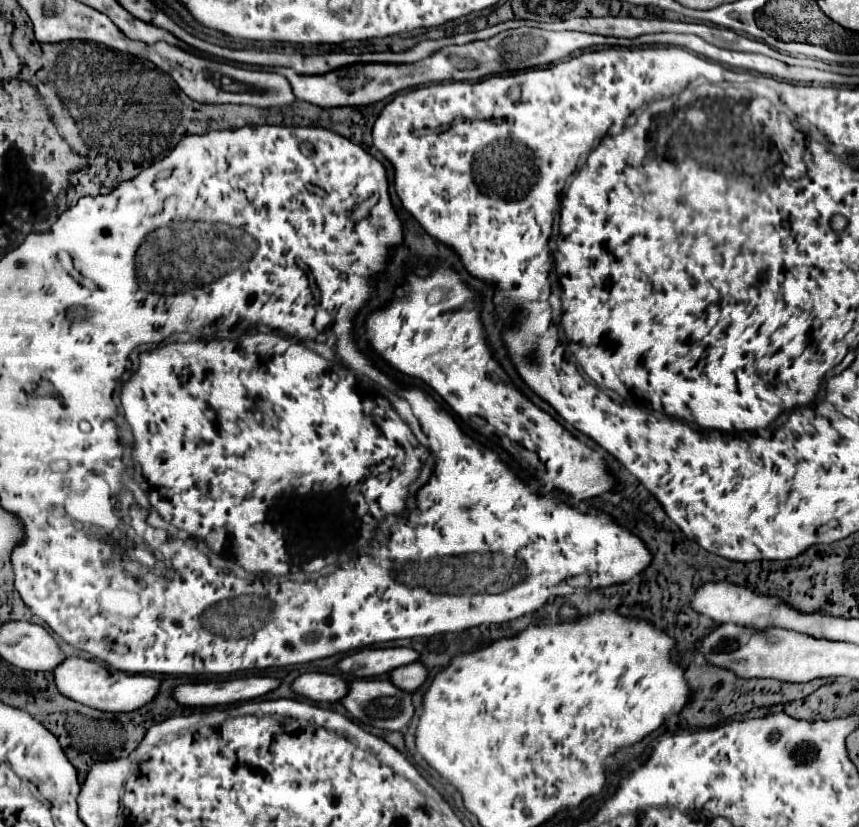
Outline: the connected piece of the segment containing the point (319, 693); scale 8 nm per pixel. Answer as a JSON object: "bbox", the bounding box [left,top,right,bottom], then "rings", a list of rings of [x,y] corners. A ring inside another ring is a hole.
{"bbox":[293,672,349,702],"rings":[[[305,672],[293,682],[293,690],[313,702],[341,702],[349,692],[349,682],[337,674]]]}

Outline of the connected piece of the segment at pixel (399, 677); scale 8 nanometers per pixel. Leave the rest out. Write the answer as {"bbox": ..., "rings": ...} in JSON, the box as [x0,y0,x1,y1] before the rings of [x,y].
{"bbox":[391,662,429,692],"rings":[[[413,662],[409,666],[401,666],[401,668],[393,670],[391,672],[391,682],[395,686],[399,686],[401,690],[405,690],[405,692],[415,692],[423,686],[427,676],[429,676],[429,672],[427,672],[425,664]]]}

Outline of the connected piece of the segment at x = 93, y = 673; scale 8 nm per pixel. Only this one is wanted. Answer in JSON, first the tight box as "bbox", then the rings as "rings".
{"bbox":[53,656,159,712],"rings":[[[75,656],[67,658],[53,674],[61,694],[103,712],[133,712],[153,702],[155,696],[159,694],[159,680],[153,676],[145,676],[145,674],[129,676],[123,672],[109,672],[107,668],[103,668],[93,660],[83,660]]]}

